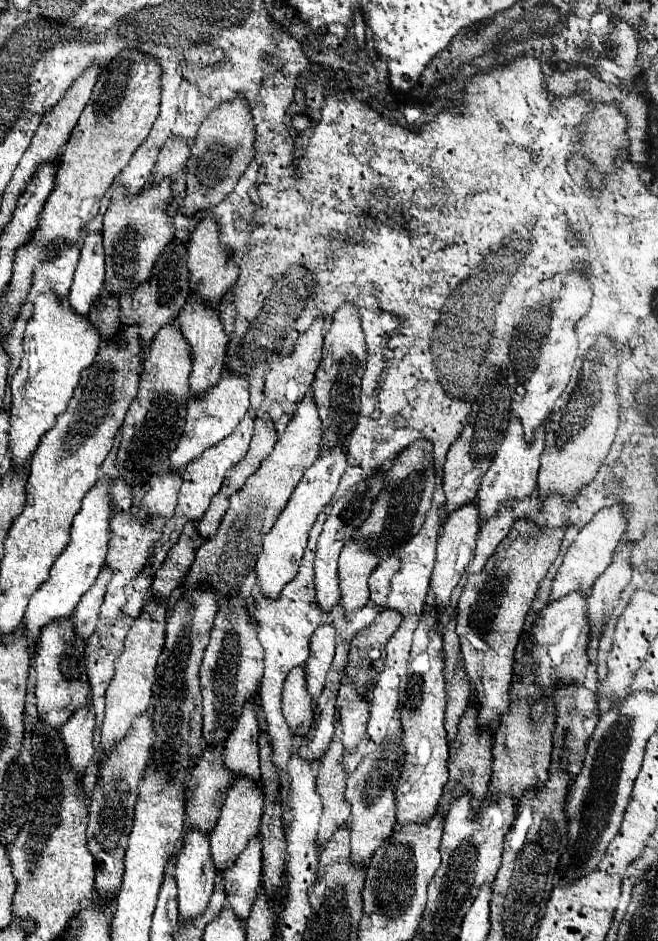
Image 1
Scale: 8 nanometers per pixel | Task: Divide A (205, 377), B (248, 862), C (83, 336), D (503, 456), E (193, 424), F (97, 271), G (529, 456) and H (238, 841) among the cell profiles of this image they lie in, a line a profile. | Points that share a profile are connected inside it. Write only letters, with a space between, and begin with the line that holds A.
A
B
C
D G
E
F
H

